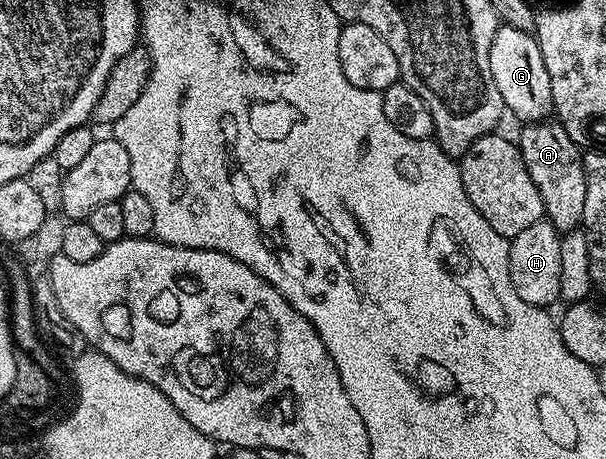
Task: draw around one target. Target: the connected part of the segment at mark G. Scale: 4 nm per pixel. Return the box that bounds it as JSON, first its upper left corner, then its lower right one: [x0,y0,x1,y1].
[488,27,554,122]

